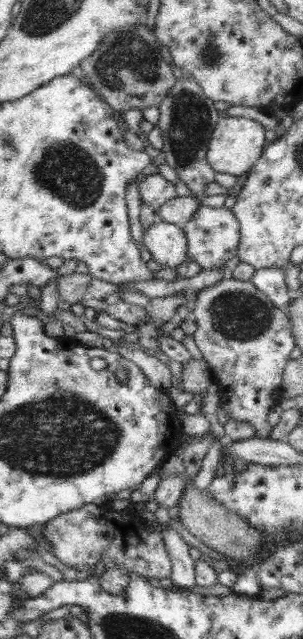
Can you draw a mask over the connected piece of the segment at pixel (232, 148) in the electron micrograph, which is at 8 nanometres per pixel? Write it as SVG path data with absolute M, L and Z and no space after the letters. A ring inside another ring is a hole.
M223 116L212 133L211 143L207 152L208 161L217 172L226 172L240 176L249 172L263 156L267 147L266 130L260 122L252 118Z

